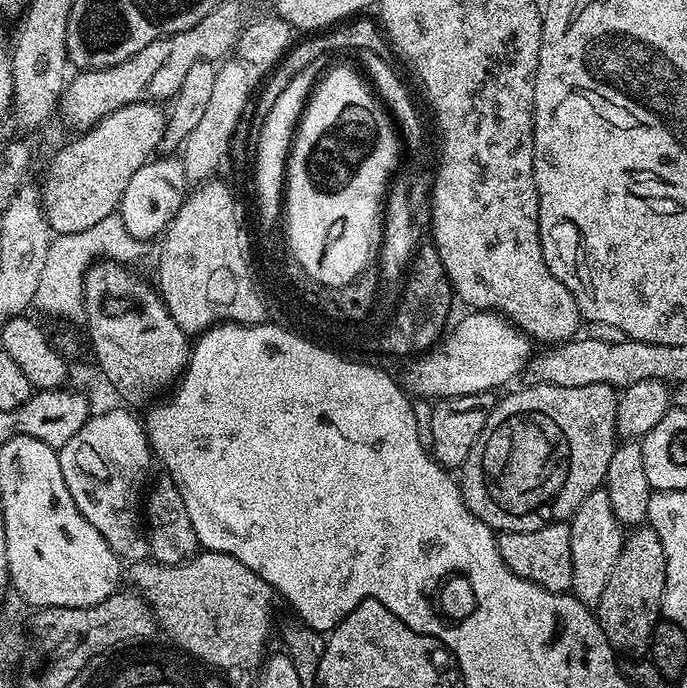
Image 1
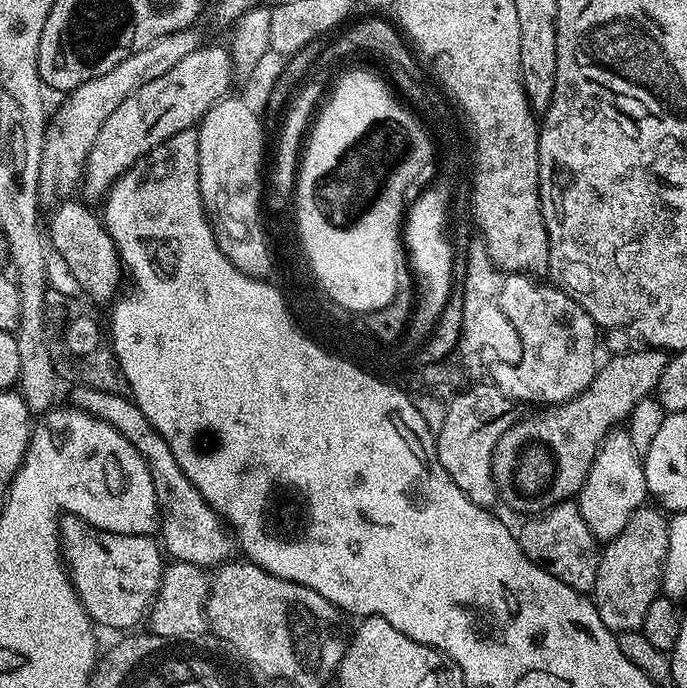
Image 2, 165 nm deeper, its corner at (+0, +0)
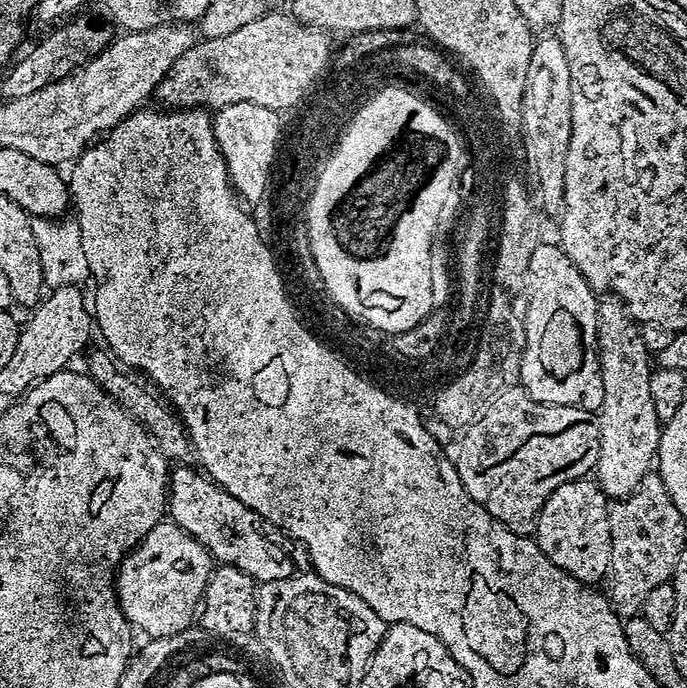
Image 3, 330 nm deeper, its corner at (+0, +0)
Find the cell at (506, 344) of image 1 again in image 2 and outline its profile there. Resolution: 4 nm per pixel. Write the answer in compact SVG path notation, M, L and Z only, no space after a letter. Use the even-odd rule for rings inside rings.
M509 274L504 283L503 303L506 318L512 323L514 330L518 332L521 338L520 355L515 363L501 364L494 367L491 379L494 381L496 387L500 388L513 401L529 400L532 404L540 404L536 406L555 406L557 404L564 404L568 400L573 400L578 394L582 394L582 390L586 390L586 386L590 386L590 382L596 377L596 369L598 367L598 359L596 360L596 342L598 346L598 325L592 321L590 314L586 314L586 310L582 310L582 306L578 306L578 302L573 296L569 296L563 288L557 286L555 283L547 282L548 284L539 284L539 279L533 278L528 274Z

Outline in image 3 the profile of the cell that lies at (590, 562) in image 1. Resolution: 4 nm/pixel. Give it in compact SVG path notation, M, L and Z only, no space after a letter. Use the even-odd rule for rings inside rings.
M604 298L596 305L596 347L600 354L602 402L598 409L600 441L594 467L594 480L599 484L605 496L613 501L618 501L623 500L625 496L632 495L637 488L645 483L644 475L647 474L648 467L653 467L656 447L660 444L662 418L657 415L650 394L652 372L650 367L648 368L648 360L650 364L649 348L643 340L641 329L636 321L615 299Z

